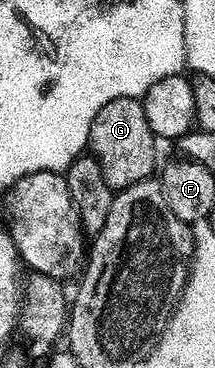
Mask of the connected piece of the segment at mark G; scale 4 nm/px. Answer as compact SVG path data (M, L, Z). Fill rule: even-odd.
M135 97L111 99L107 107L99 107L95 119L87 125L87 145L99 167L103 167L103 179L107 179L115 191L131 187L131 183L150 180L158 168L159 141L147 123L144 104Z

